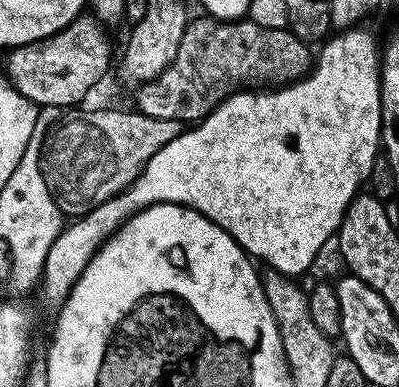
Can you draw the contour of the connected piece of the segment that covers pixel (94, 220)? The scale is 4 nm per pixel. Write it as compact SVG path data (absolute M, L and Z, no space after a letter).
M367 26L339 30L319 50L317 63L302 80L266 90L234 92L210 114L173 138L173 142L165 142L124 192L68 223L49 250L41 291L55 306L62 305L105 241L128 218L154 204L180 204L200 212L230 234L248 256L256 261L264 260L270 271L299 278L318 258L319 251L330 240L332 243L347 207L360 195L359 187L368 183L373 162L381 152L383 131L379 89L381 48L375 45L374 34Z

